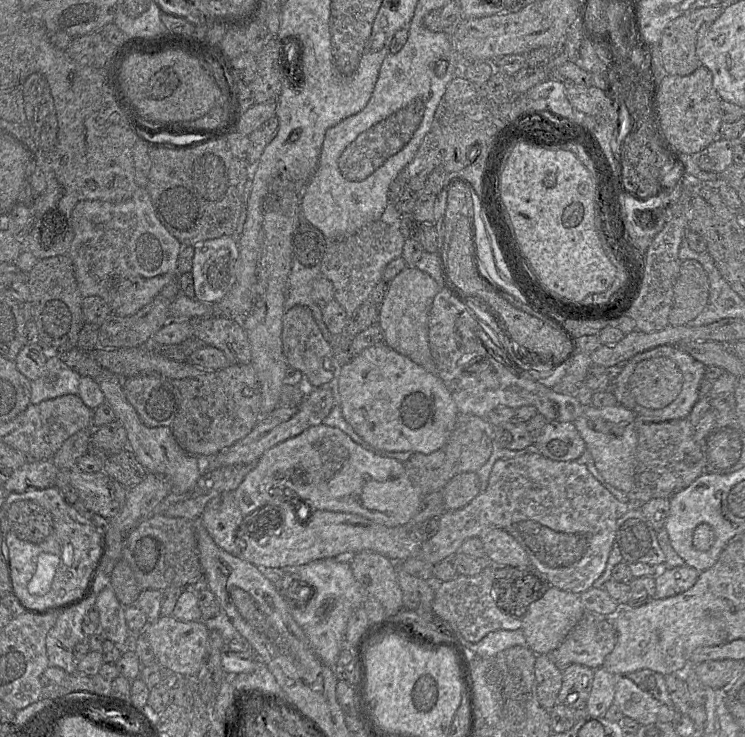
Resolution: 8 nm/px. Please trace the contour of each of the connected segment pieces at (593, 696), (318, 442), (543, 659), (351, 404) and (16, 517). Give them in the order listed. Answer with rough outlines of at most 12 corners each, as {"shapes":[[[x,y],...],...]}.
{"shapes":[[[603,667],[594,671],[586,709],[604,717],[614,703],[618,677]],[[323,423],[266,451],[233,495],[244,517],[409,523],[423,498],[402,462]],[[546,654],[534,670],[538,701],[551,710],[562,686],[562,670]],[[385,343],[340,366],[344,419],[380,451],[443,449],[439,375]],[[32,500],[7,512],[9,530],[39,544],[53,532],[52,514]]]}

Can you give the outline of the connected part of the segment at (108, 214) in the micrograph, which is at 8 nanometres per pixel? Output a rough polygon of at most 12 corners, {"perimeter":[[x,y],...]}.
{"perimeter":[[146,188],[79,201],[68,256],[118,316],[176,276],[182,245]]}

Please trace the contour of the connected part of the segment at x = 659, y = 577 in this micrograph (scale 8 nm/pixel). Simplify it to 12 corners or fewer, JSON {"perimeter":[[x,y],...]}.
{"perimeter":[[689,566],[660,569],[655,599],[689,590],[700,572]]}

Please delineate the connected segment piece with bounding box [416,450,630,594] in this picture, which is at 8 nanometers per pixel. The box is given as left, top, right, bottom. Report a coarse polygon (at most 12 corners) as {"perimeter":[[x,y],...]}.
{"perimeter":[[495,461],[416,557],[502,529],[550,586],[604,572],[629,510],[577,461]]}

